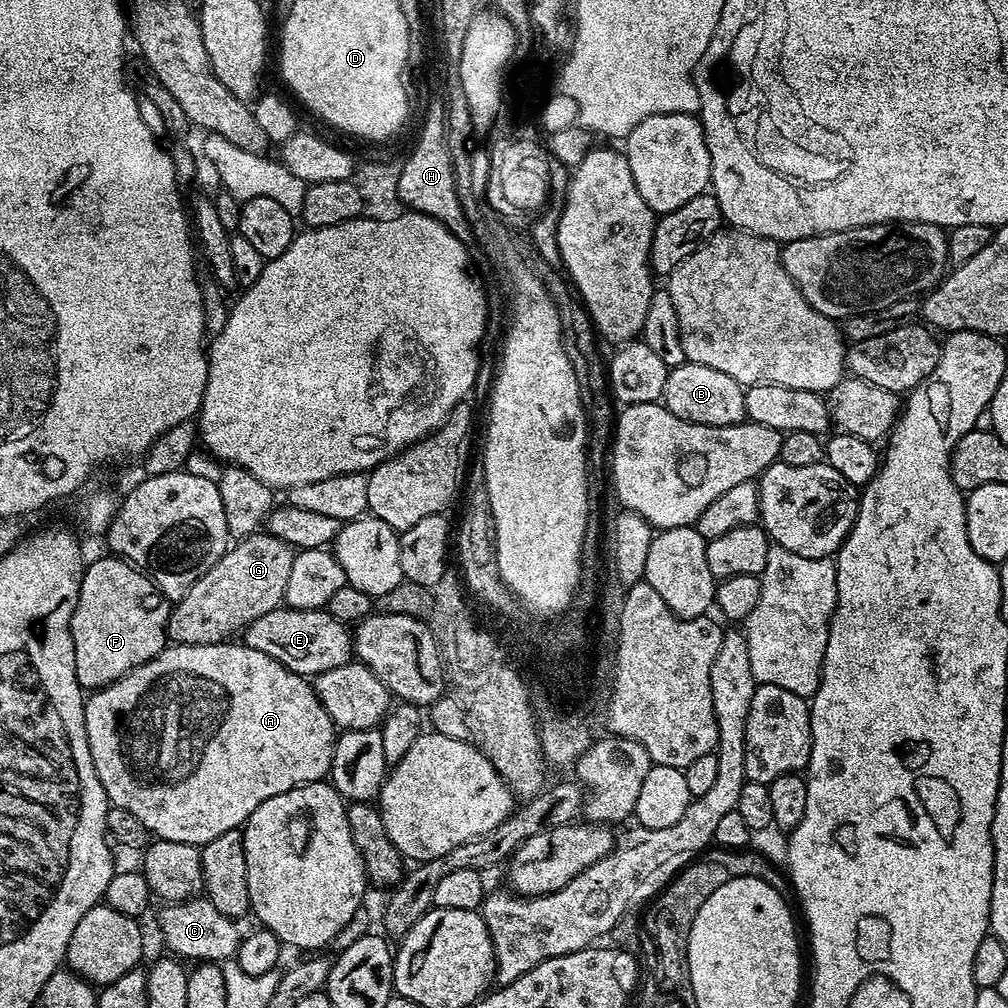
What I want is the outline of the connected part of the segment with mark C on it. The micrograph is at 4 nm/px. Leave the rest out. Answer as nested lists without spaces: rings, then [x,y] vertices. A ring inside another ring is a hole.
[[[206,898],[186,900],[179,904],[165,903],[160,912],[160,932],[164,935],[164,944],[169,953],[177,957],[189,956],[192,962],[223,962],[235,957],[236,948],[240,945],[242,932],[236,929],[237,921],[233,917],[222,914],[222,910],[214,910],[214,906]]]

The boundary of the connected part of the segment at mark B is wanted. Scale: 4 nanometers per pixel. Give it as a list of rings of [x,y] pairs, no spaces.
[[[685,362],[669,371],[662,403],[683,420],[693,420],[706,426],[730,426],[745,423],[745,391],[745,385],[734,382],[734,378],[730,378],[730,374],[722,374],[722,370],[710,370],[710,366]]]

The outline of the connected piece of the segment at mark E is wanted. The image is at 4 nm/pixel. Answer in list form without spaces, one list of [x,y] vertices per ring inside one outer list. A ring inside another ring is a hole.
[[[281,606],[270,610],[270,614],[262,614],[262,618],[254,618],[242,633],[242,642],[254,650],[262,650],[262,654],[270,654],[282,666],[294,670],[299,676],[315,678],[326,670],[334,670],[334,666],[342,666],[349,663],[354,656],[354,636],[349,625],[338,622],[327,610],[315,608],[314,610],[298,610]]]

